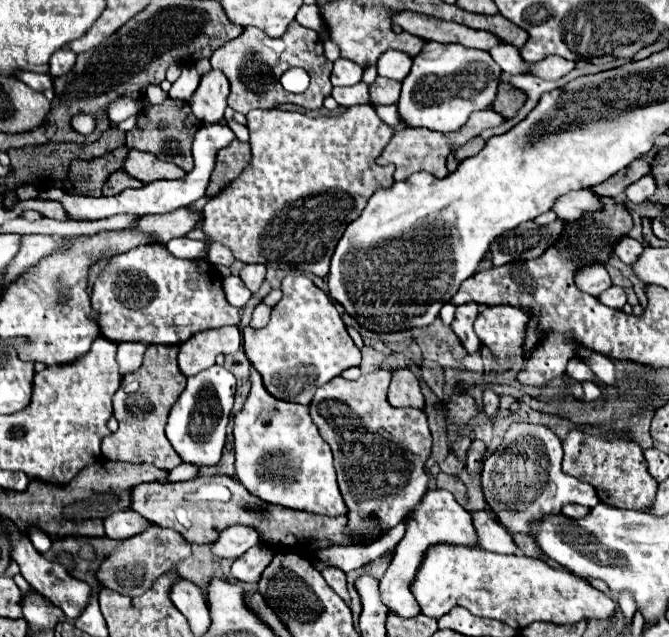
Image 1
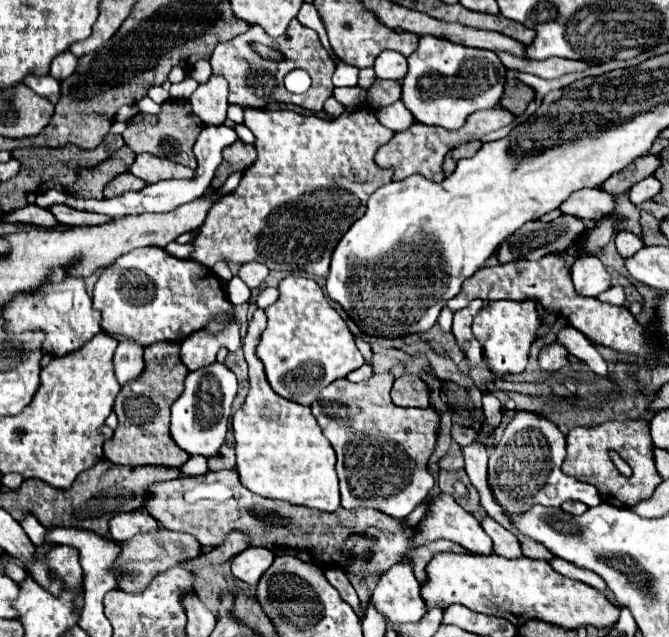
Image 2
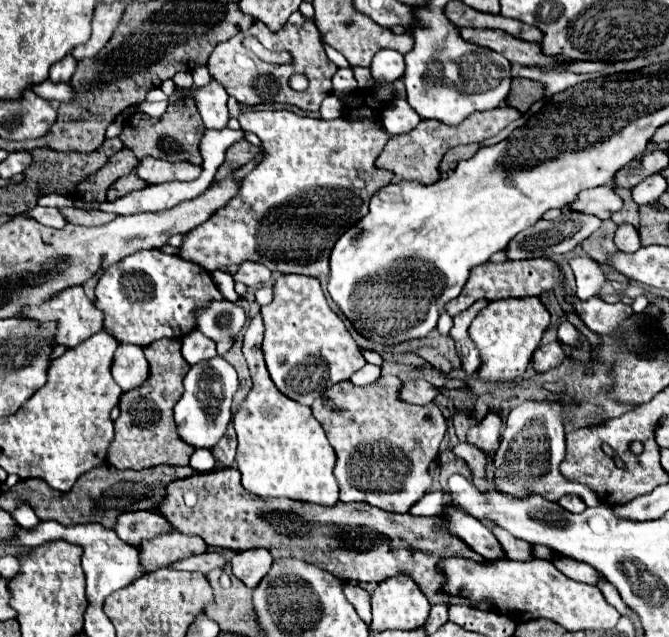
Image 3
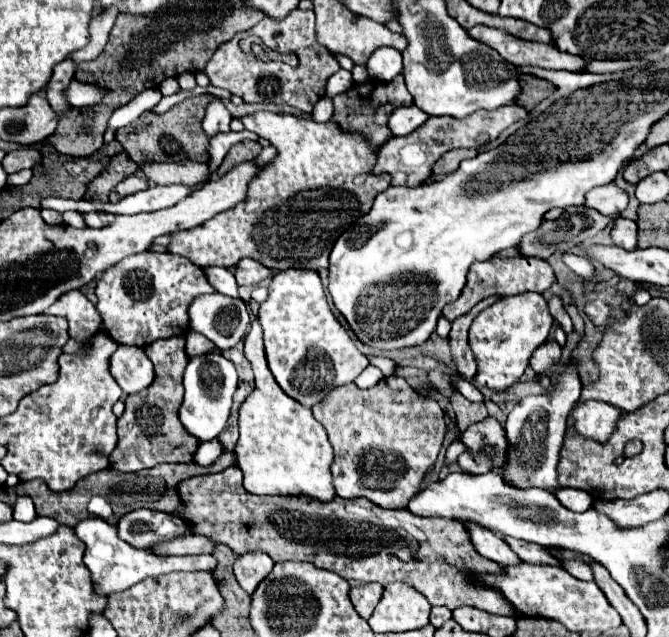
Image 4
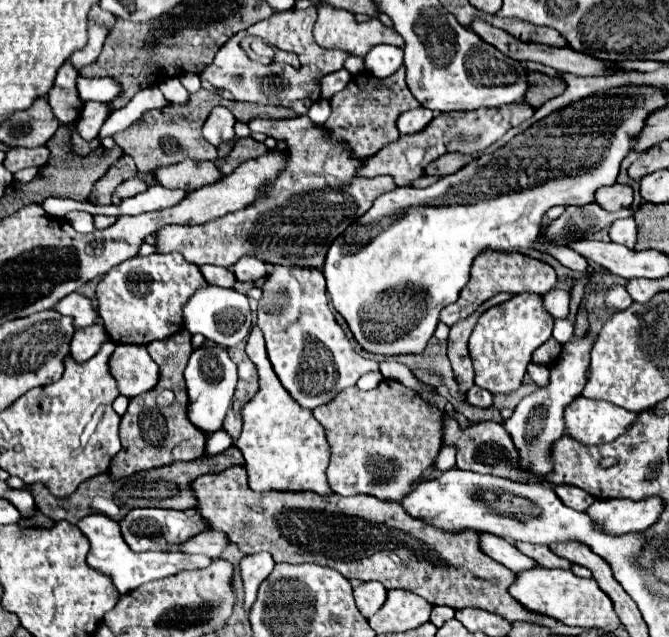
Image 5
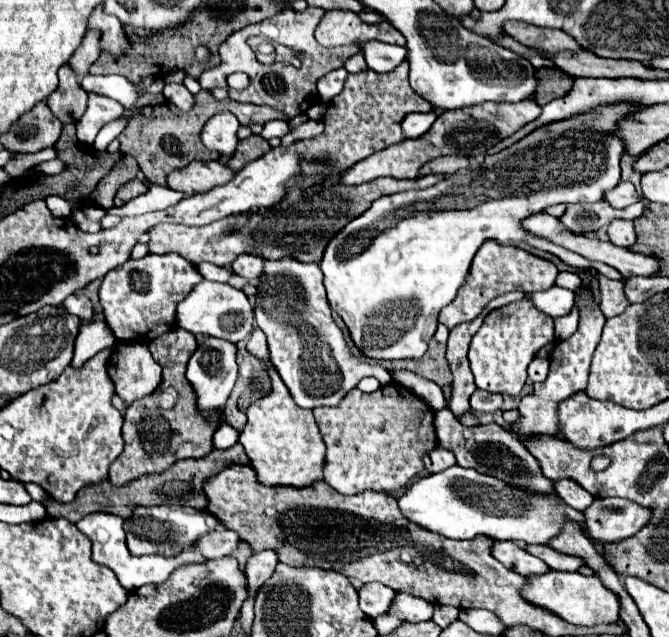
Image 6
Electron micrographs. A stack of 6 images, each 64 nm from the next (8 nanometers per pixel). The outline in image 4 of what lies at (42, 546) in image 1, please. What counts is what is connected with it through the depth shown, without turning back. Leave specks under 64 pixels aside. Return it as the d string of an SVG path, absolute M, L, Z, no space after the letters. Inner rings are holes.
M20 496L16 500L16 506L14 506L14 518L18 522L30 522L36 518L36 510L34 510L34 504L32 500L28 500L28 496Z

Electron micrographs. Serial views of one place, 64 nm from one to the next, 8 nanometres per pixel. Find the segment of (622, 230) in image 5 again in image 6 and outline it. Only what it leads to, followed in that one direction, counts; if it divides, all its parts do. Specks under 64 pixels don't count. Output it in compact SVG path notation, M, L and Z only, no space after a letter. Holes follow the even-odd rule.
M614 220L614 222L610 222L608 236L610 236L610 242L612 244L626 246L626 248L630 248L636 242L634 224L630 220Z

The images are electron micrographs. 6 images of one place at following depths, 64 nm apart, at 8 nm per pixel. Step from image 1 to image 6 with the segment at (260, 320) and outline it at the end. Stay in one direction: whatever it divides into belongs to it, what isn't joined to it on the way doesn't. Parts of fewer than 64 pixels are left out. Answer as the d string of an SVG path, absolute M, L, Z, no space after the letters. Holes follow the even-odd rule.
M256 328L248 340L248 352L264 362L266 372L270 376L272 390L264 398L256 400L248 406L246 416L248 422L238 438L238 442L244 446L246 456L250 458L250 466L256 472L258 484L264 486L294 486L294 488L306 488L316 482L320 482L324 460L326 460L326 444L322 440L322 434L318 430L318 424L312 416L312 410L302 410L292 396L288 396L288 388L284 388L284 382L280 380L278 372L272 368L268 360L268 344L264 332Z

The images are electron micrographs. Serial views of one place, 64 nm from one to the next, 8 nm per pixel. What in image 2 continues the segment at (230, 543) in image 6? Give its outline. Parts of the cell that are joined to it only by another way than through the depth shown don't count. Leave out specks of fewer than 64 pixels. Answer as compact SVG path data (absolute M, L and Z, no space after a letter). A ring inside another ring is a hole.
M156 528L156 532L146 532L140 536L132 536L132 540L126 540L120 546L120 560L116 560L116 568L120 568L120 584L118 590L124 592L142 592L156 574L178 566L184 560L196 558L200 554L200 544L196 542L196 538L192 538L190 534L182 534L182 532L174 532L174 530L166 530L166 528Z

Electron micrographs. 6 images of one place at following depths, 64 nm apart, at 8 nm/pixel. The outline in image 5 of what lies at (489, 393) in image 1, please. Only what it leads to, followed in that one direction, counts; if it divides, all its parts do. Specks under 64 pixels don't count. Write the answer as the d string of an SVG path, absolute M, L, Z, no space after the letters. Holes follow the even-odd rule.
M444 418L444 444L458 448L456 458L458 458L460 470L472 470L478 474L494 474L494 476L508 478L512 482L532 482L536 478L530 472L524 472L518 468L518 452L514 448L512 438L508 436L508 432L504 430L500 422L486 420L462 430L452 418Z

